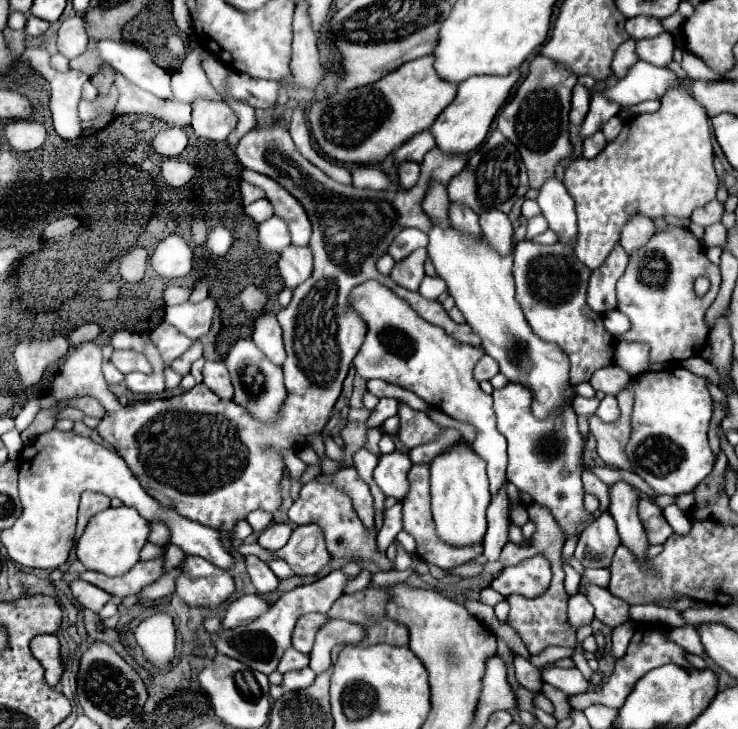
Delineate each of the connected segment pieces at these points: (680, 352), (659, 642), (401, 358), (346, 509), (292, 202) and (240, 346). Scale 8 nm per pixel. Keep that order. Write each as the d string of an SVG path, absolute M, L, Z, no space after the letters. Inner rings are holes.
M672 227L666 231L656 231L656 235L650 239L650 243L634 253L630 257L630 263L626 267L626 273L618 281L618 311L628 315L632 327L628 333L618 337L618 341L644 341L650 345L650 359L652 363L668 363L668 361L684 361L694 355L700 355L700 351L706 347L708 339L708 325L706 325L706 311L714 303L718 289L720 289L720 269L718 265L710 263L704 251L700 249L694 235L686 229ZM706 275L710 279L710 291L704 297L698 297L694 293L694 281Z
M640 625L640 627L636 629L632 641L630 641L630 647L628 647L626 655L616 661L614 673L610 675L608 683L606 683L600 691L596 691L596 693L584 693L584 695L574 695L574 697L570 697L570 705L572 705L572 709L578 709L578 711L584 711L586 707L590 707L590 705L594 705L594 703L602 703L602 705L606 705L606 707L620 709L620 707L624 705L626 697L630 695L632 687L636 685L636 681L638 681L642 675L646 675L650 669L660 667L660 665L664 665L664 663L676 663L676 665L680 665L680 667L690 667L690 663L686 661L684 655L686 655L686 651L684 651L680 645L672 643L672 641L664 635L664 631L662 631L660 627Z
M366 281L354 287L348 301L368 327L364 345L354 359L356 373L366 381L382 379L386 383L398 383L400 387L414 391L436 409L452 405L452 419L468 423L476 429L472 447L486 461L490 495L496 497L500 485L506 481L506 441L496 431L492 397L486 395L480 389L478 381L472 377L472 369L484 355L484 351L462 345L446 335L444 329L420 319L404 299L396 297L396 293L392 293L378 281Z
M310 481L300 489L300 497L294 501L294 505L288 509L290 521L296 525L306 525L306 523L318 523L324 531L328 551L332 557L340 559L354 559L354 561L370 561L376 563L380 571L392 571L394 563L378 549L376 543L376 527L364 527L360 517L356 515L350 497L338 489L332 481Z
M242 171L242 179L250 181L252 185L258 185L266 191L266 199L274 205L274 215L282 217L292 233L292 243L294 245L308 245L310 235L312 235L312 225L310 219L304 211L304 207L300 205L300 201L296 197L292 197L280 183L276 183L274 179L256 173L256 171Z
M240 339L238 343L234 343L228 351L226 357L226 367L230 371L230 379L234 385L234 399L238 405L246 407L256 419L268 423L268 421L276 421L278 419L278 411L286 399L286 389L284 389L284 381L282 381L282 367L280 365L272 365L272 361L268 361L268 357L264 357L264 353L260 353L260 349L256 347L256 343L252 339Z

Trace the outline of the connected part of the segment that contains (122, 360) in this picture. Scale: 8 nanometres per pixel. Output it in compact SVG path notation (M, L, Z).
M114 351L110 361L118 367L122 373L132 373L132 371L142 371L142 373L152 373L152 365L146 361L142 353L132 353L132 351Z

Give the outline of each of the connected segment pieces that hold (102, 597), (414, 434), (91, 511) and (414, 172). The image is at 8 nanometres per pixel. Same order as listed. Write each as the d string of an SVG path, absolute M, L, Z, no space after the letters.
M82 579L72 581L72 583L70 583L70 589L72 589L74 599L80 603L80 607L90 609L90 611L94 611L94 613L98 613L98 611L112 599L110 593L106 593L104 589L94 587L92 583L82 581Z
M400 403L400 435L398 439L408 447L418 447L424 445L428 441L434 441L440 437L440 425L436 425L426 413L422 411L414 411L408 405Z
M82 493L82 501L80 501L80 509L78 509L78 527L76 527L76 539L82 537L90 517L94 517L96 513L104 511L110 507L110 499L106 495L100 493Z
M404 161L398 165L398 175L400 175L402 189L412 189L420 177L420 165L412 161Z

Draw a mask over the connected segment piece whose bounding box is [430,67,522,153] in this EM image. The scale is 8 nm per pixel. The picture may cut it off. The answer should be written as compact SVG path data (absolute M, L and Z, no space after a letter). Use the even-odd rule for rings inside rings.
M516 67L506 77L470 77L468 81L460 83L456 99L438 115L438 119L430 127L430 131L436 139L436 145L444 153L470 153L472 149L476 149L484 141L484 137L492 125L492 119L496 117L498 109L508 99L510 91L516 85L516 81L520 79L520 75L522 75L520 69Z

